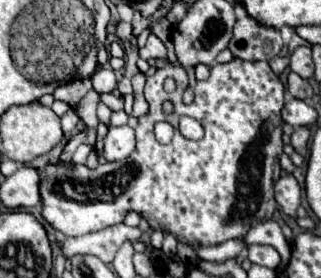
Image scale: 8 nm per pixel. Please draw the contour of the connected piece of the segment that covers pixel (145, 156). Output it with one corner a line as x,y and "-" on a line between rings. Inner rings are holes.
233,58
227,64
215,64
211,68
211,76
205,82
197,82
195,102
189,106
181,102
181,94
185,88
187,88
187,70
183,66
165,64
165,68
157,70
153,76
147,76
145,98
151,110
147,116
139,118
139,126
135,128
137,148
127,160
105,162
95,170
77,164
73,164
73,168
63,164
59,166
49,164
43,170
43,178
41,178
41,200
43,200
45,220
67,236
83,236
119,224
125,220
129,210
135,210
149,222
151,228
161,226
163,230
167,230
187,246
211,246
211,244
227,242
231,238
243,238
255,224
263,220
271,220
277,206
273,198
273,186
281,172
279,156
283,154
281,108
285,104
283,100
285,88
281,80
273,74
267,62
261,60
249,62
249,60
-
169,76
175,78
177,82
177,90
171,94
163,90
163,80
-
163,100
171,100
175,104
175,112
171,116
163,114
161,110
-
183,114
201,122
205,130
203,140
195,142
181,136
177,122
179,116
-
157,120
171,122
175,126
175,138
167,146
157,144
153,136
153,124

